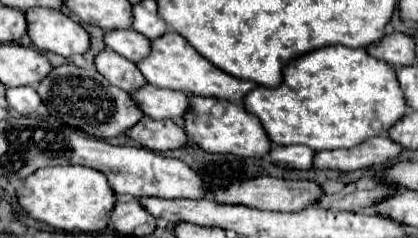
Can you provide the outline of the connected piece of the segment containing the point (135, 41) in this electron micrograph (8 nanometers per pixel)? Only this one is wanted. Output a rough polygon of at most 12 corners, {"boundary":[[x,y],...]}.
{"boundary":[[109,30],[109,50],[139,62],[151,40],[135,30]]}

